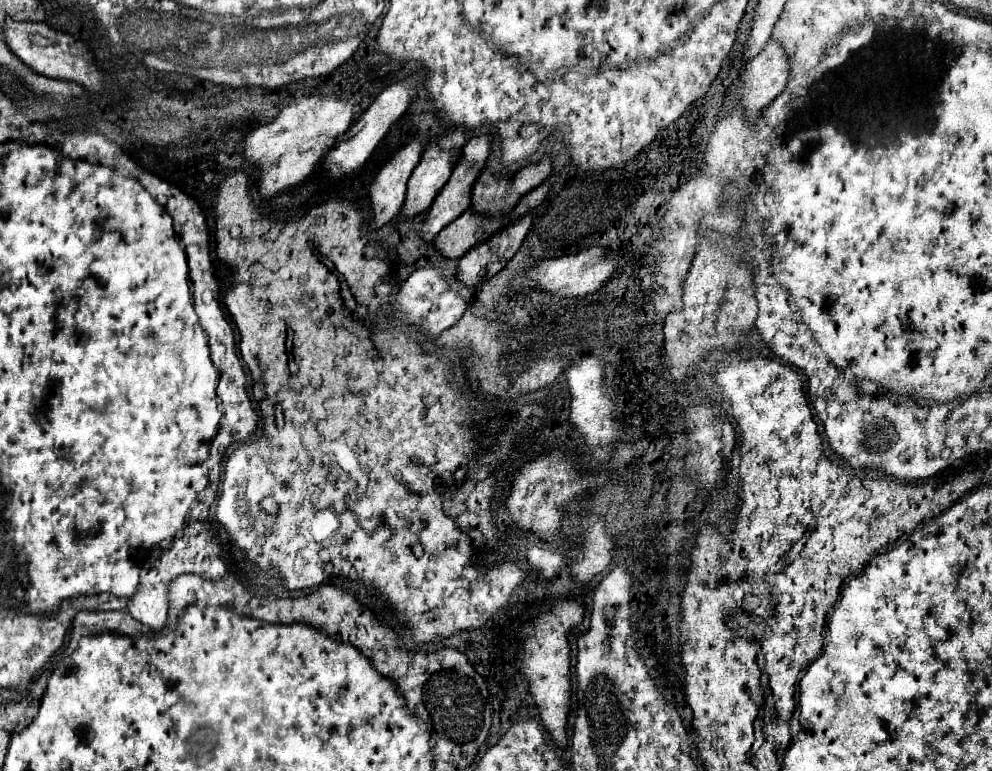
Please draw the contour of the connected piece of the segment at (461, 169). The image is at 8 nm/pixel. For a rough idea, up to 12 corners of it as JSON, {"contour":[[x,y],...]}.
{"contour":[[492,136],[470,138],[422,228],[426,242],[460,216],[490,154]]}

